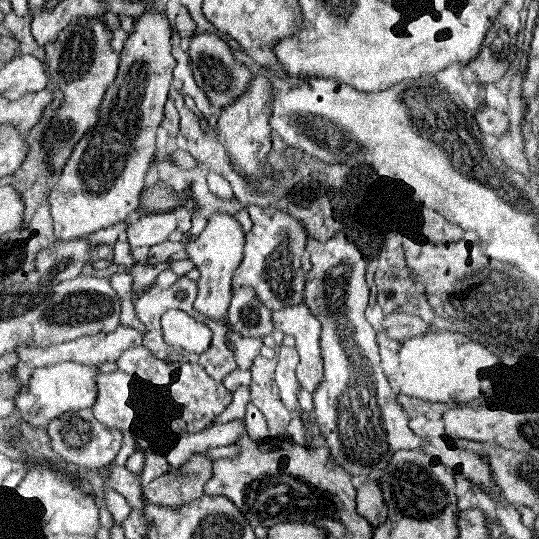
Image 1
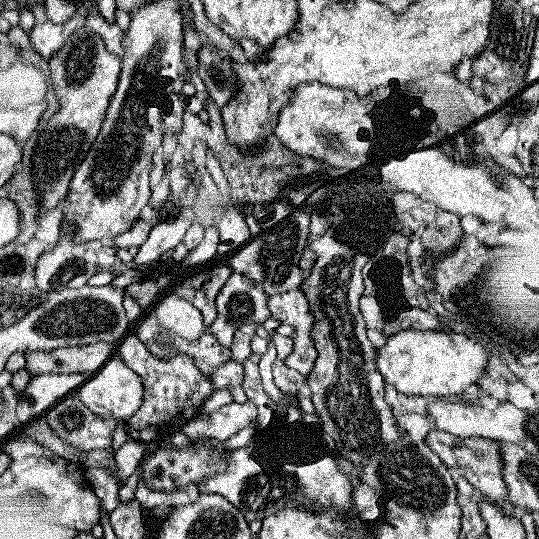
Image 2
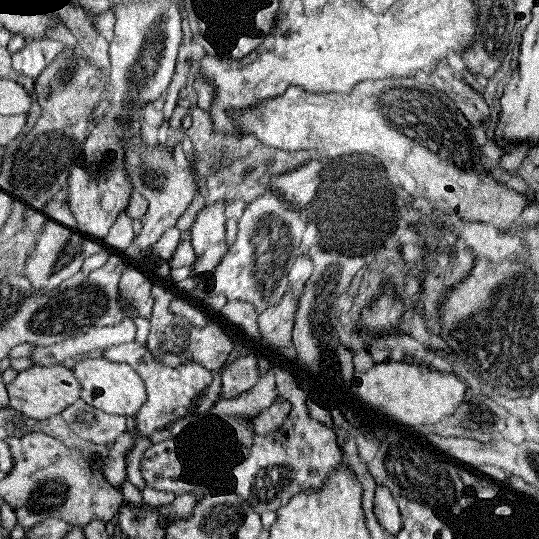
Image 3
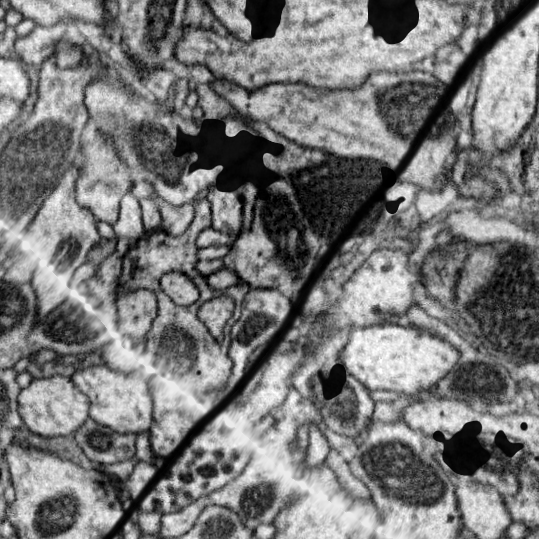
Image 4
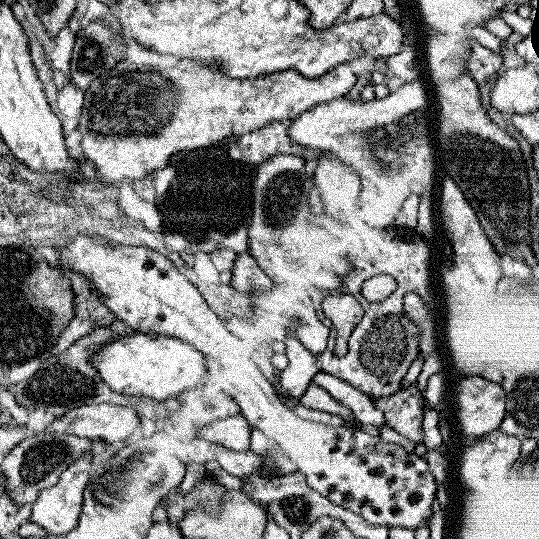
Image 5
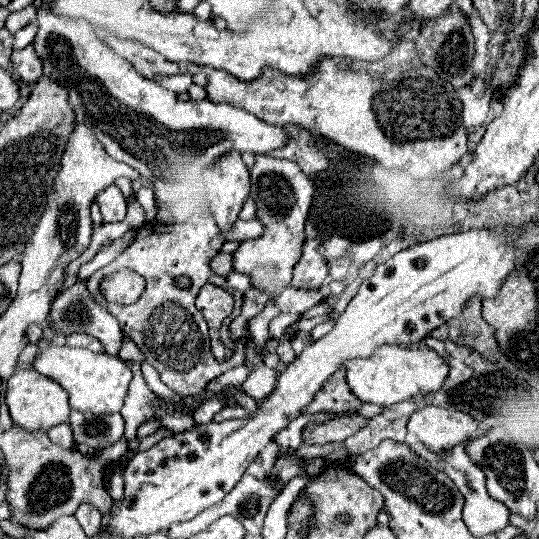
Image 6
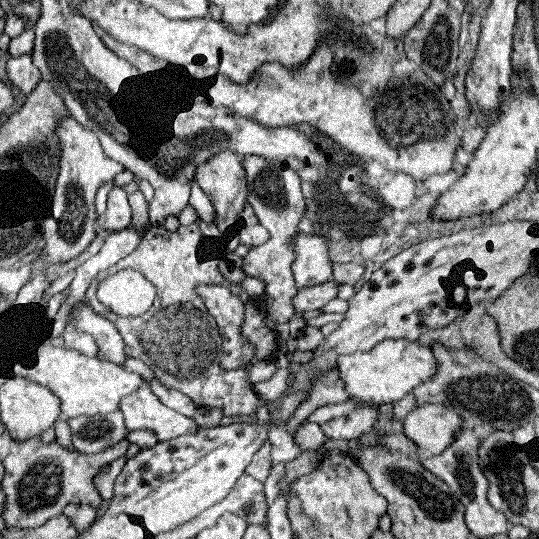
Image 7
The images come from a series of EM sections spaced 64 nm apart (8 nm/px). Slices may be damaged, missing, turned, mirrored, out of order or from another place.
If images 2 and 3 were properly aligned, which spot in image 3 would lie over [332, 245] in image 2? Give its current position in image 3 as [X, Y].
[324, 250]

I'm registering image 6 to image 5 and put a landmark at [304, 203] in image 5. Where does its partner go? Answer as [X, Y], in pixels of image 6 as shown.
[256, 210]

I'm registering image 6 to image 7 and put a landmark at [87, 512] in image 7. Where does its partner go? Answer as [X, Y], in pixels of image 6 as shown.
[95, 508]

